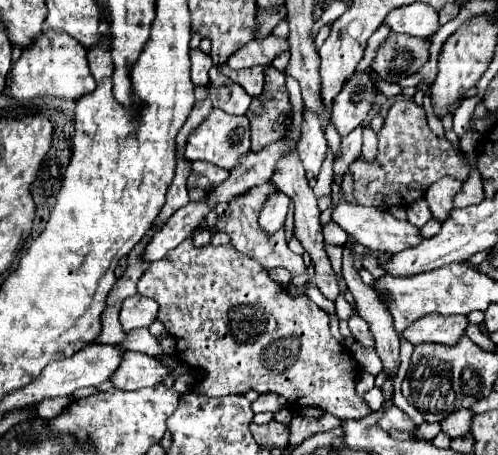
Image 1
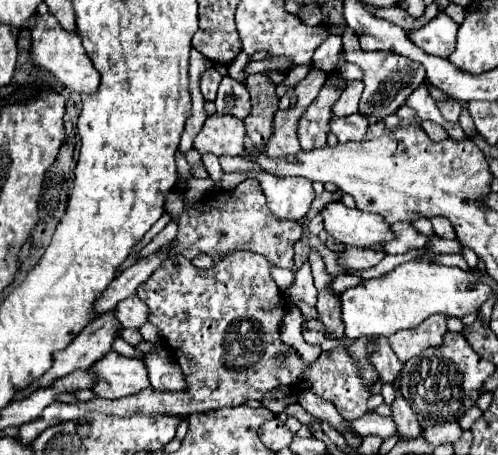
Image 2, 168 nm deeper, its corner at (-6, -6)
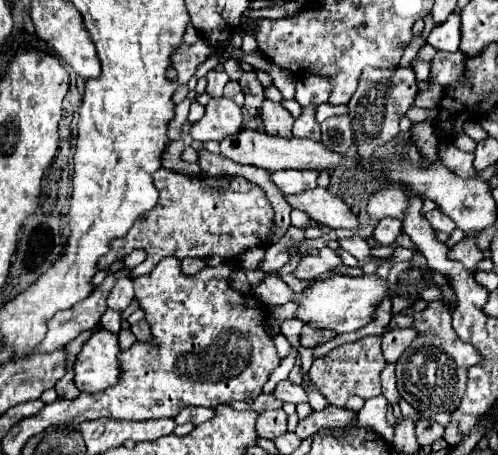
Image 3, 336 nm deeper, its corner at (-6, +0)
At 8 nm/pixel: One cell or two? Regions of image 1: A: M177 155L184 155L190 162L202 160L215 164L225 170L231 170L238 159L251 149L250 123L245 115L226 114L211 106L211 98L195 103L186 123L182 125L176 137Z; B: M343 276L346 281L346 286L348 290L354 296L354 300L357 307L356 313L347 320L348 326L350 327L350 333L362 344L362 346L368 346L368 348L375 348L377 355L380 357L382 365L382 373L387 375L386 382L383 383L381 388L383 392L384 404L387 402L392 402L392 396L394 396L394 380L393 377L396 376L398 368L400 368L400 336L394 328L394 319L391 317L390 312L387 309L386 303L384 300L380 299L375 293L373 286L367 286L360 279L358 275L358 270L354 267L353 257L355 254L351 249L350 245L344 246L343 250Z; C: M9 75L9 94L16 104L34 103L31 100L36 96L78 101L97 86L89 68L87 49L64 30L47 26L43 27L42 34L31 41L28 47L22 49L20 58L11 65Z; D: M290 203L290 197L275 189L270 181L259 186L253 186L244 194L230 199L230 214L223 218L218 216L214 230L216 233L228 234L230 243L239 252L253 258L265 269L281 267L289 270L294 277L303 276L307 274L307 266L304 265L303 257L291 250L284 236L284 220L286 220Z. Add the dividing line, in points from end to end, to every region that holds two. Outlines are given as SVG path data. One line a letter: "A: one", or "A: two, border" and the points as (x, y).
A: two, border (213, 108), (187, 136), (183, 154)
B: two, border (356, 313), (369, 326), (375, 347)
C: one
D: two, border (275, 190), (265, 198), (258, 214), (258, 224), (270, 233), (280, 228), (282, 229)

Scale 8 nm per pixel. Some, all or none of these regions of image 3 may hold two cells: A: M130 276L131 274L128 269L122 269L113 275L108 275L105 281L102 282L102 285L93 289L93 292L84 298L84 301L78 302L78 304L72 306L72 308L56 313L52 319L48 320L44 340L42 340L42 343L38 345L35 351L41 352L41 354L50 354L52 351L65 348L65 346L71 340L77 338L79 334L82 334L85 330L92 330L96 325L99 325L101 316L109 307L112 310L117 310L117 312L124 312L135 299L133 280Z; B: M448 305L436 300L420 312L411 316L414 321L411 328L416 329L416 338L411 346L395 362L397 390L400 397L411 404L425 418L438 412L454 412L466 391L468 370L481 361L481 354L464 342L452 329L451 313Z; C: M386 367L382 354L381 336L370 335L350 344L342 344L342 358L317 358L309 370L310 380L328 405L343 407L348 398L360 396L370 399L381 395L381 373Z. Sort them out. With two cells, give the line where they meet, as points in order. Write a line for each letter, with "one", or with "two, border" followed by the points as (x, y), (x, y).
A: two, border (129, 277), (122, 276), (112, 284), (106, 296), (106, 303), (109, 306)
B: one
C: one

